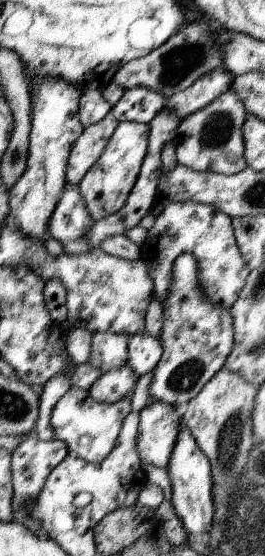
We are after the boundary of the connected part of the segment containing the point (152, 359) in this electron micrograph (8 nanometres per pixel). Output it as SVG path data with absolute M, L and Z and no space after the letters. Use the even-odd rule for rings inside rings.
M144 331L127 337L127 363L137 375L142 376L151 373L157 367L163 355L163 346L160 339L151 337Z

